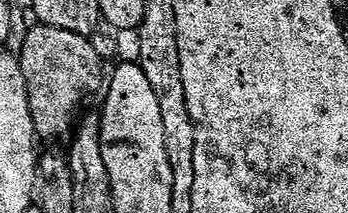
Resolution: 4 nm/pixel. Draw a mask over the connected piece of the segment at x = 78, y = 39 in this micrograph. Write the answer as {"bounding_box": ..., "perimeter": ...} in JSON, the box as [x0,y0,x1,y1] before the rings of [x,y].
{"bounding_box":[20,23,103,141],"perimeter":[[[37,23],[31,26],[22,41],[20,60],[28,87],[28,107],[32,111],[35,134],[46,141],[69,138],[83,112],[82,104],[93,93],[103,92],[102,57],[93,45],[95,42],[84,35],[76,35],[76,31]]]}

